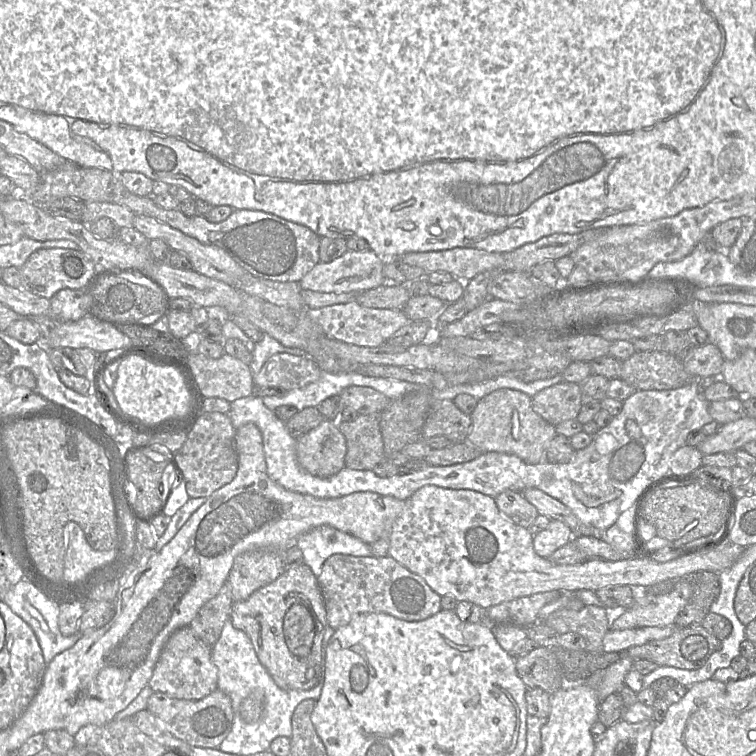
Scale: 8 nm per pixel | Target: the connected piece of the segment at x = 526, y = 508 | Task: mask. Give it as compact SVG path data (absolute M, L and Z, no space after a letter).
M506 490L495 497L500 512L514 524L530 528L539 515L538 510L521 492Z

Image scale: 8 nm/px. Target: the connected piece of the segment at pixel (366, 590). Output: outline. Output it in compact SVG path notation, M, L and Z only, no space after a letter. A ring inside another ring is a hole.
M334 554L326 559L317 579L325 603L327 623L335 630L364 613L386 613L407 621L420 621L442 610L441 596L423 578L390 556Z

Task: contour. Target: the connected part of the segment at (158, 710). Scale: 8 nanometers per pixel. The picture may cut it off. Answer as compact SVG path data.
M218 688L199 700L177 699L153 692L148 699L147 710L175 737L202 748L218 748L230 733L234 719L230 697Z

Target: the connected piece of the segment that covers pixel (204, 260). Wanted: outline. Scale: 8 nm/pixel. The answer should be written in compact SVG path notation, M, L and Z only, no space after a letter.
M135 215L133 227L141 232L147 240L161 239L165 241L173 251L179 251L186 255L192 264L192 269L207 277L220 280L235 288L240 287L240 279L248 273L238 264L226 251L216 246L203 244L197 239L190 237L178 229L163 223L153 217L145 215Z

